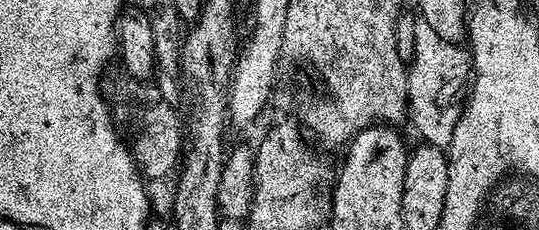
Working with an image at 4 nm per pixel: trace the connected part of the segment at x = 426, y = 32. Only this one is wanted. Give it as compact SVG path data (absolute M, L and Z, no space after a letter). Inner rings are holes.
M418 16L416 18L416 34L415 34L415 52L408 61L408 69L406 72L408 76L408 122L414 125L414 130L419 134L421 141L423 143L429 144L431 146L440 146L443 148L449 147L450 141L452 140L452 132L456 128L456 124L460 120L462 115L462 108L466 105L466 99L468 97L468 91L472 81L472 59L465 49L459 43L449 42L448 40L443 40L437 32L436 28L430 27L422 17Z

